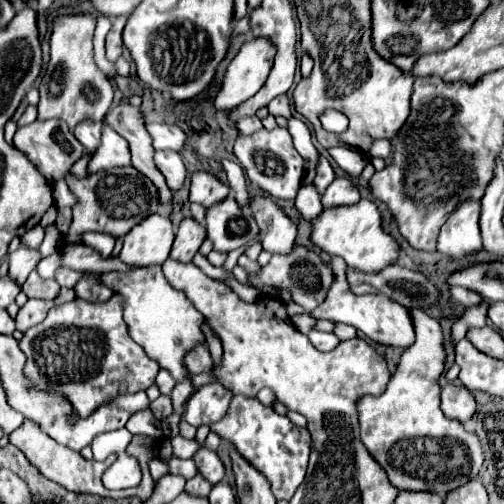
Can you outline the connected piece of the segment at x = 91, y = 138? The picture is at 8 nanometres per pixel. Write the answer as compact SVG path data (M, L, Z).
M82 121L76 125L74 135L84 145L86 153L94 153L94 149L100 145L100 131L102 131L102 123Z

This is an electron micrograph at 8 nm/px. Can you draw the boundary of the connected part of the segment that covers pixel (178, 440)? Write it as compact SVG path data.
M180 435L172 439L172 449L174 449L174 457L180 459L190 459L196 451L198 451L198 443L196 441L184 441Z

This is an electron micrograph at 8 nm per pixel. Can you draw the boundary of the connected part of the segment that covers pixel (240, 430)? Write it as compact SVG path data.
M236 395L230 403L228 415L222 421L212 423L210 431L214 431L222 441L230 443L254 469L258 469L268 479L276 501L292 499L294 491L306 477L312 449L312 439L306 427L296 427L288 417L278 415L272 407L262 405L256 397L250 399Z

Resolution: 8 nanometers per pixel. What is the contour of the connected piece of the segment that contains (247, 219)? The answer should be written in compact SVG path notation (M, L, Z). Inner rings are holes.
M226 197L222 203L208 209L206 231L214 249L222 253L244 247L260 233L254 217L244 213L234 197Z

